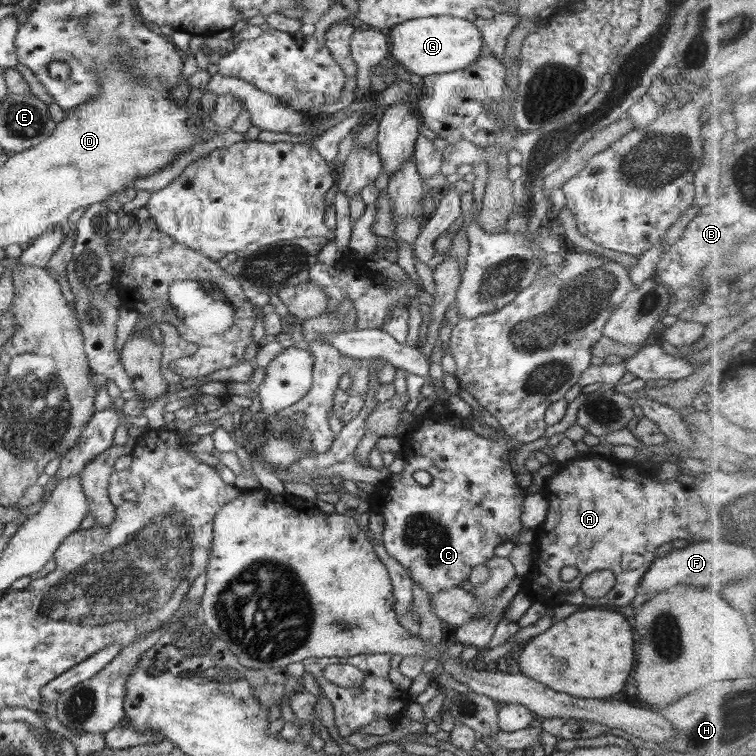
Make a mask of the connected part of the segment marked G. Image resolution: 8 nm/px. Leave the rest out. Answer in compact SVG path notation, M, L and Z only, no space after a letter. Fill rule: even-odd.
M454 16L414 18L389 29L390 58L408 73L420 77L464 70L480 58L482 50L480 29L473 22Z

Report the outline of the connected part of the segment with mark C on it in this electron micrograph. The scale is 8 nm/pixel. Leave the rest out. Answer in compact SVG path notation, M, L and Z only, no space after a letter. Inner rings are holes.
M431 410L416 420L400 439L400 453L406 462L404 470L378 484L369 499L370 510L384 516L384 549L408 569L409 577L429 596L460 587L461 582L468 580L474 566L488 563L495 556L496 547L504 541L514 540L524 527L521 514L525 494L516 484L504 436L499 435L497 441L492 441L472 430L457 429L449 425L454 417L450 413L436 415ZM418 470L430 474L432 484L429 487L423 487L415 480L414 474Z

